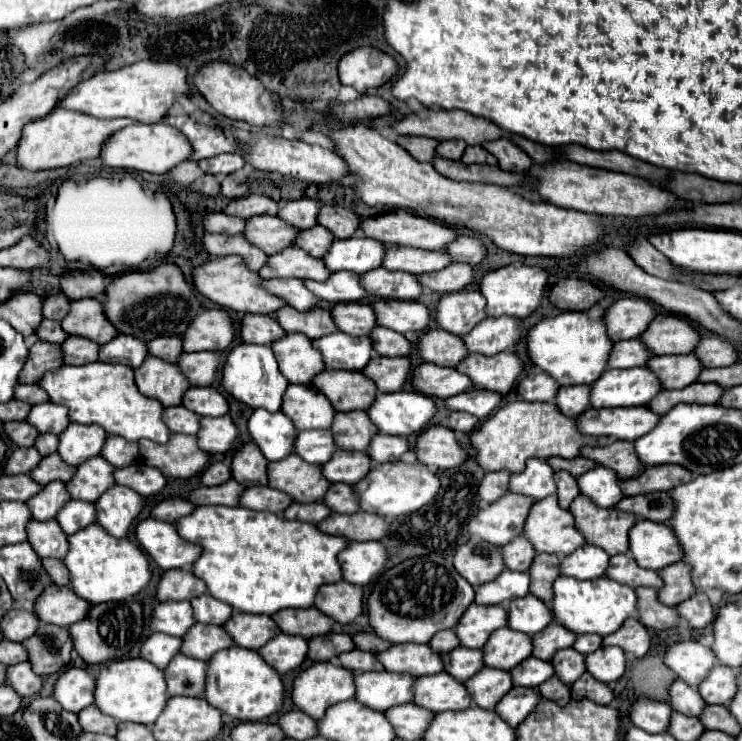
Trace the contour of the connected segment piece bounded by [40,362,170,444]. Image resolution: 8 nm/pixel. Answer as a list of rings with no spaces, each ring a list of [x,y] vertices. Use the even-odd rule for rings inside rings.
[[[94,362],[94,364],[82,364],[82,366],[66,366],[64,370],[56,370],[56,374],[46,374],[44,382],[40,386],[48,392],[50,400],[56,404],[64,404],[70,410],[70,420],[78,424],[100,424],[108,434],[118,434],[130,442],[138,442],[142,438],[166,444],[170,440],[170,430],[162,420],[164,406],[156,398],[148,398],[140,394],[136,382],[134,382],[134,370],[126,364],[104,364],[104,362]]]

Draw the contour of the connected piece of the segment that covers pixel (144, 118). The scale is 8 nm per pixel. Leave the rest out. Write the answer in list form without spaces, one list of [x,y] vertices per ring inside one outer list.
[[[136,62],[130,66],[124,66],[114,72],[100,72],[94,74],[92,78],[80,82],[70,90],[70,94],[58,102],[60,108],[64,110],[76,110],[94,118],[132,118],[142,124],[156,124],[164,118],[168,108],[174,104],[178,94],[188,94],[188,84],[186,84],[186,70],[182,66],[168,66],[166,62]]]

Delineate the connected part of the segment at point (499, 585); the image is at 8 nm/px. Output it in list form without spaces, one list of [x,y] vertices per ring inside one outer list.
[[[504,570],[504,574],[496,578],[496,582],[488,582],[488,586],[476,588],[476,602],[478,604],[506,604],[526,594],[530,594],[530,574]]]

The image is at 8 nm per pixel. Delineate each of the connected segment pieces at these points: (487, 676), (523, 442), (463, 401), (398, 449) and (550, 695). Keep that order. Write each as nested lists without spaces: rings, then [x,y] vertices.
[[[484,668],[480,674],[472,676],[466,682],[474,704],[486,710],[494,710],[494,706],[502,700],[504,694],[508,694],[514,688],[512,674],[498,668]]]
[[[518,400],[498,408],[496,414],[492,414],[486,422],[480,424],[476,432],[472,432],[470,440],[472,440],[472,446],[478,450],[476,460],[480,460],[480,466],[484,470],[522,472],[526,466],[526,460],[532,456],[576,458],[580,454],[584,434],[578,430],[578,422],[562,414],[554,402]]]
[[[472,388],[464,394],[446,398],[444,402],[450,410],[462,410],[462,412],[478,416],[480,420],[486,420],[488,414],[492,414],[500,406],[502,394],[492,392],[492,390],[484,390],[484,388]]]
[[[376,434],[376,438],[372,438],[370,442],[368,456],[372,458],[372,462],[394,462],[394,460],[400,460],[400,456],[408,450],[410,450],[410,444],[406,438]]]
[[[552,676],[548,682],[544,682],[544,686],[538,686],[542,698],[548,698],[548,700],[556,700],[560,704],[566,704],[570,702],[570,688],[560,682],[558,676]]]

